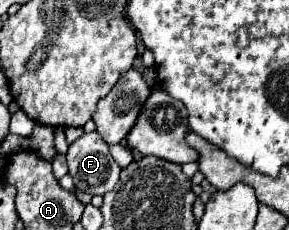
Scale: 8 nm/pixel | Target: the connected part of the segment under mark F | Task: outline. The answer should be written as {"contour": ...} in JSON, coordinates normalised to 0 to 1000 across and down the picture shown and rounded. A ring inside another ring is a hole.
{"contour":[[[336,570],[294,578],[239,630],[232,726],[260,813],[308,848],[363,848],[384,830],[419,743],[377,665],[377,630]]]}

